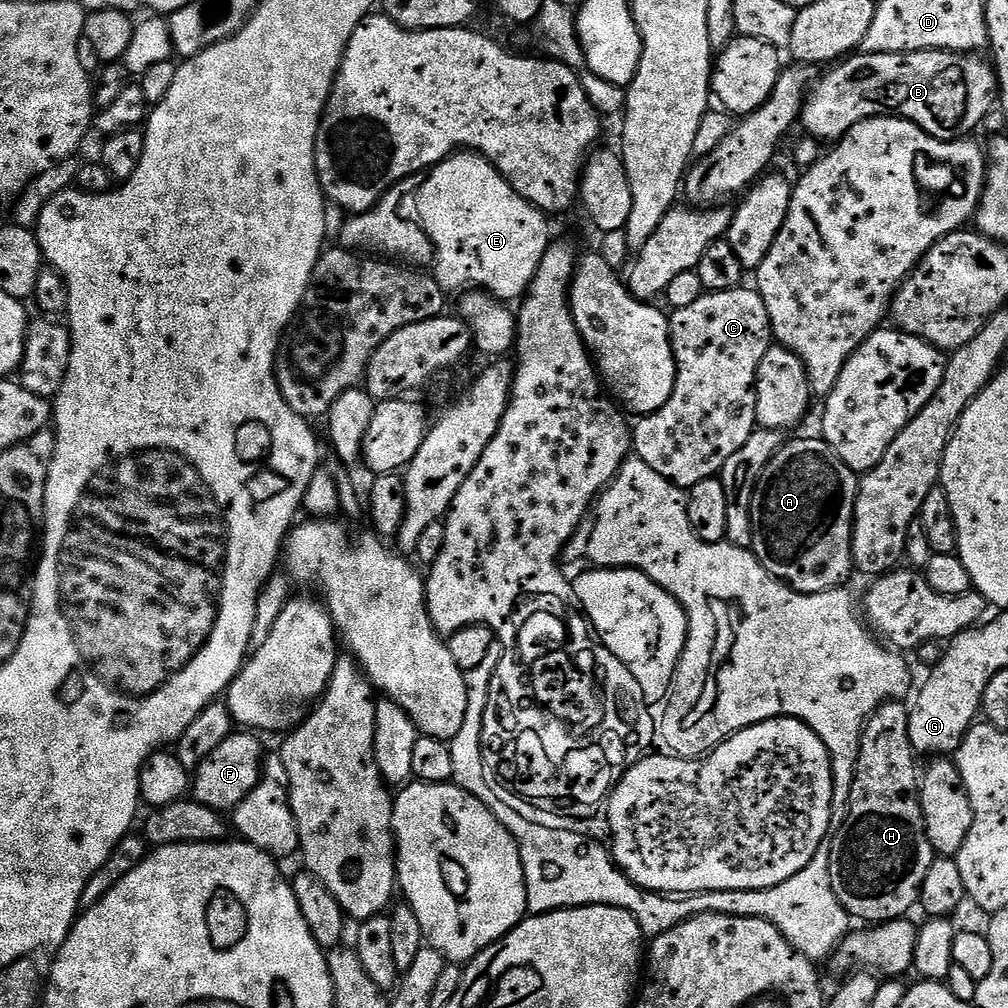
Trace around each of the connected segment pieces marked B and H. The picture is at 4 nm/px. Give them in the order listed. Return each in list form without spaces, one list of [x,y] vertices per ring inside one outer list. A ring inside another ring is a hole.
[[[861,51],[829,67],[824,77],[811,85],[804,98],[799,123],[817,142],[841,140],[859,120],[872,116],[901,116],[914,122],[926,134],[939,140],[958,140],[973,135],[972,131],[991,114],[998,104],[996,73],[987,59],[967,52],[903,52],[902,54],[870,54]]]
[[[889,702],[879,708],[877,712],[864,726],[864,737],[860,740],[860,753],[858,754],[858,762],[856,763],[856,776],[852,779],[851,788],[847,789],[848,796],[848,817],[844,820],[844,829],[833,835],[828,848],[828,857],[830,858],[830,882],[834,886],[834,894],[838,898],[838,902],[842,902],[842,906],[848,912],[849,917],[860,920],[868,920],[873,925],[885,923],[889,920],[899,920],[909,915],[908,911],[914,909],[920,903],[920,887],[926,878],[926,870],[930,870],[934,859],[934,853],[928,835],[924,829],[924,815],[922,814],[922,806],[920,805],[920,789],[918,787],[918,768],[916,772],[917,753],[913,751],[910,742],[909,730],[909,705],[904,702]]]

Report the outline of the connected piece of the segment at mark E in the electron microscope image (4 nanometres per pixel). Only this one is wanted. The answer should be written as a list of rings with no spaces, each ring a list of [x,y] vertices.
[[[471,150],[457,151],[423,177],[420,191],[416,194],[416,214],[436,247],[436,281],[449,293],[483,290],[505,302],[519,301],[527,293],[550,243],[549,217],[518,195],[485,156]]]

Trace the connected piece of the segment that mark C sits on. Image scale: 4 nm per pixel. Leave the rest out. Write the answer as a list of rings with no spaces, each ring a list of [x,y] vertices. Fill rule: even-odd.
[[[748,286],[725,292],[705,291],[698,302],[671,313],[670,331],[672,353],[676,359],[674,390],[666,406],[635,421],[632,447],[638,459],[646,462],[650,470],[658,470],[662,478],[687,490],[723,472],[726,462],[734,458],[734,454],[746,446],[746,438],[757,431],[756,375],[762,358],[766,358],[769,348],[773,347],[774,337],[770,314],[766,314],[766,302],[762,302],[759,292]]]

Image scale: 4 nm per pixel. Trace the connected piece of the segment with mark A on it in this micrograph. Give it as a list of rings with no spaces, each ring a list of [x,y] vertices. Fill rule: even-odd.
[[[816,438],[816,440],[792,440],[789,439],[787,442],[780,445],[780,448],[770,458],[770,462],[764,466],[764,473],[760,475],[760,481],[756,487],[756,493],[754,494],[754,502],[752,503],[752,525],[754,526],[754,542],[752,543],[751,551],[755,552],[756,557],[760,560],[760,565],[769,572],[772,576],[778,580],[783,580],[788,587],[792,588],[796,592],[828,592],[832,588],[839,588],[845,583],[844,579],[848,575],[853,575],[854,565],[852,563],[852,519],[854,518],[854,506],[856,505],[856,489],[858,487],[858,476],[857,473],[850,470],[850,466],[846,466],[846,462],[842,462],[842,458],[838,458],[838,454],[827,444],[822,438]]]

